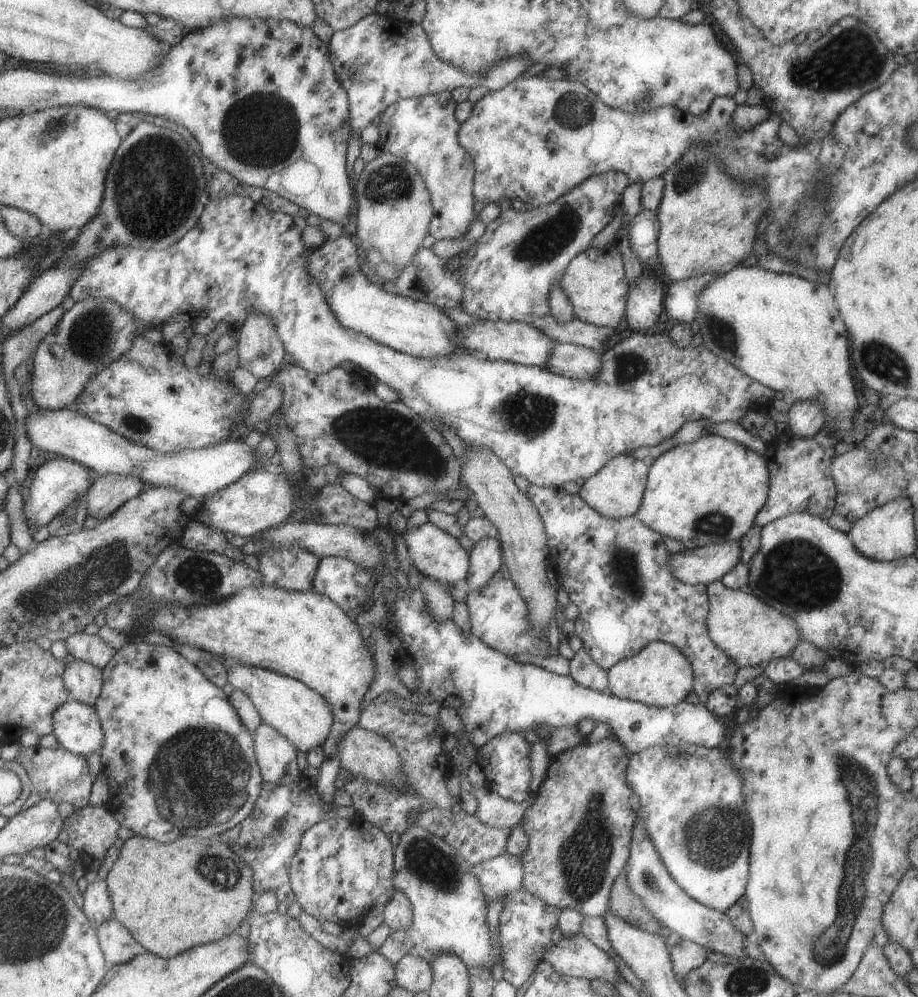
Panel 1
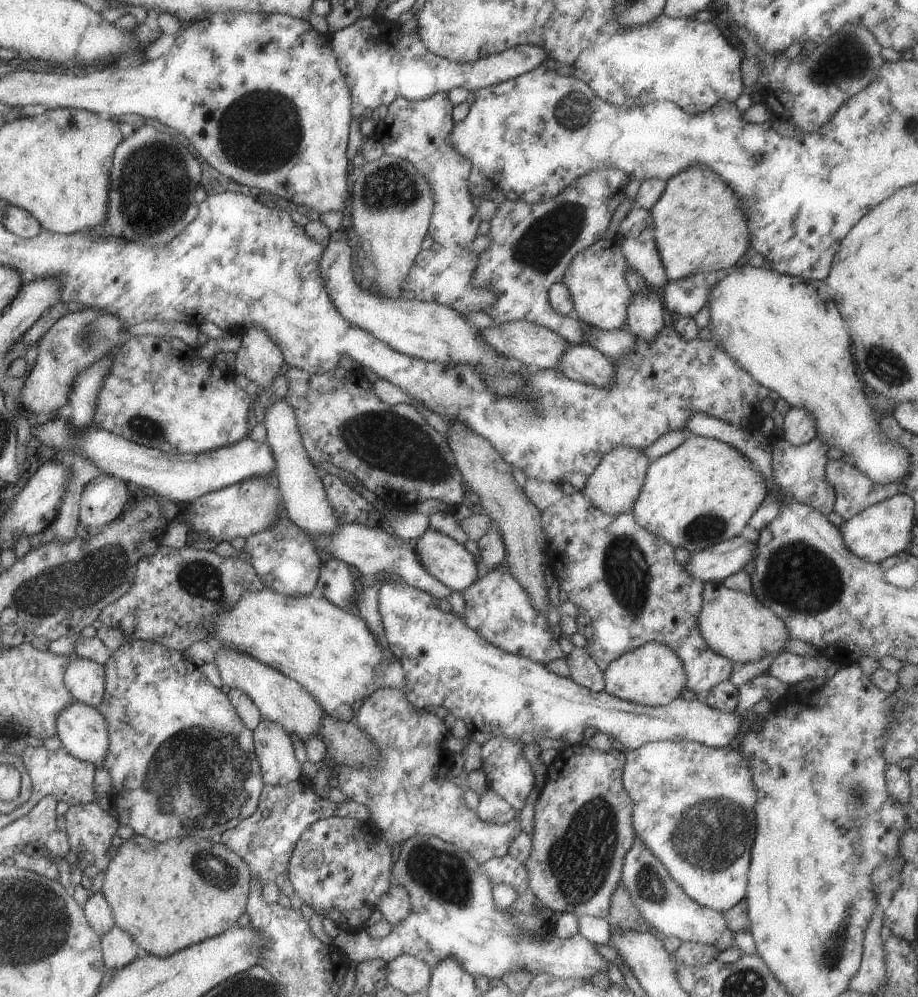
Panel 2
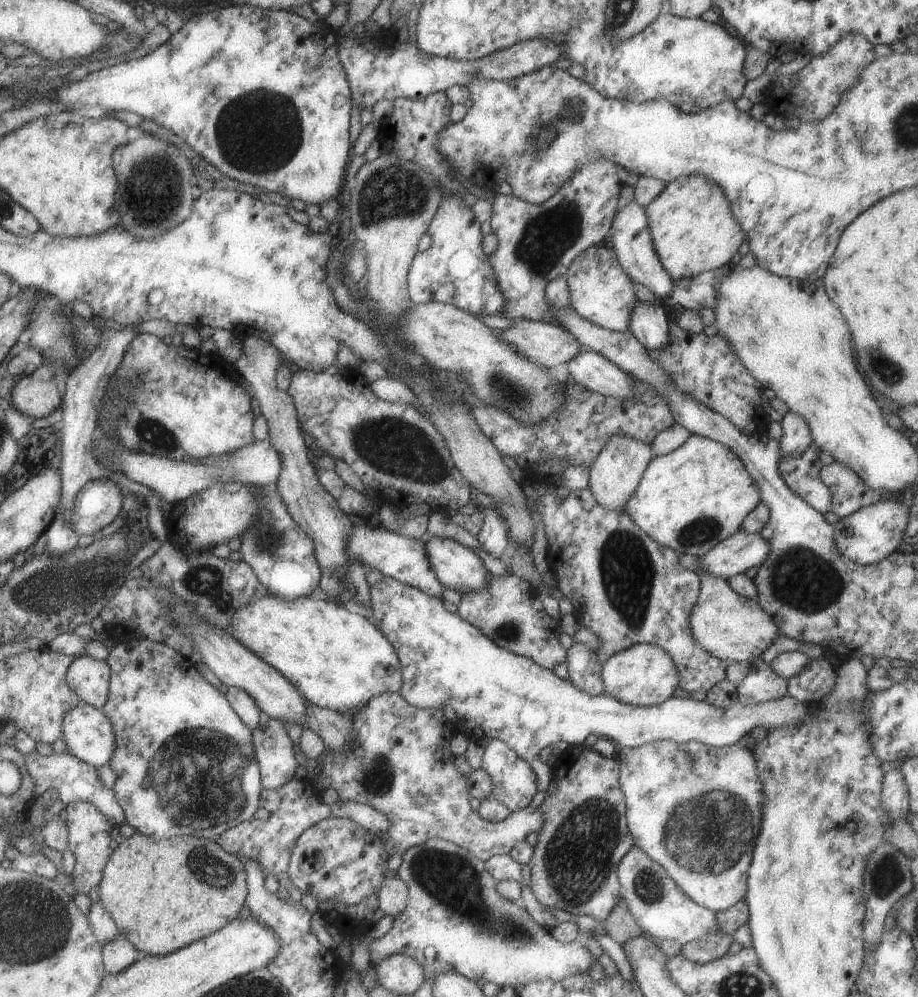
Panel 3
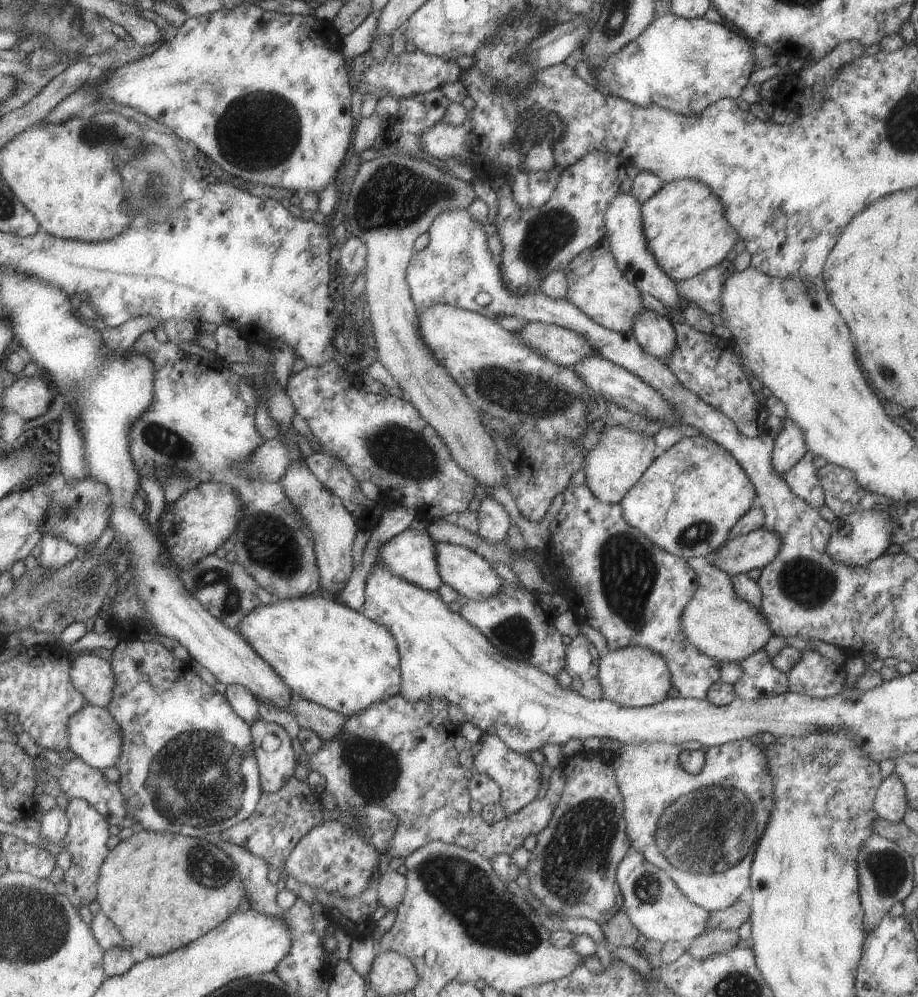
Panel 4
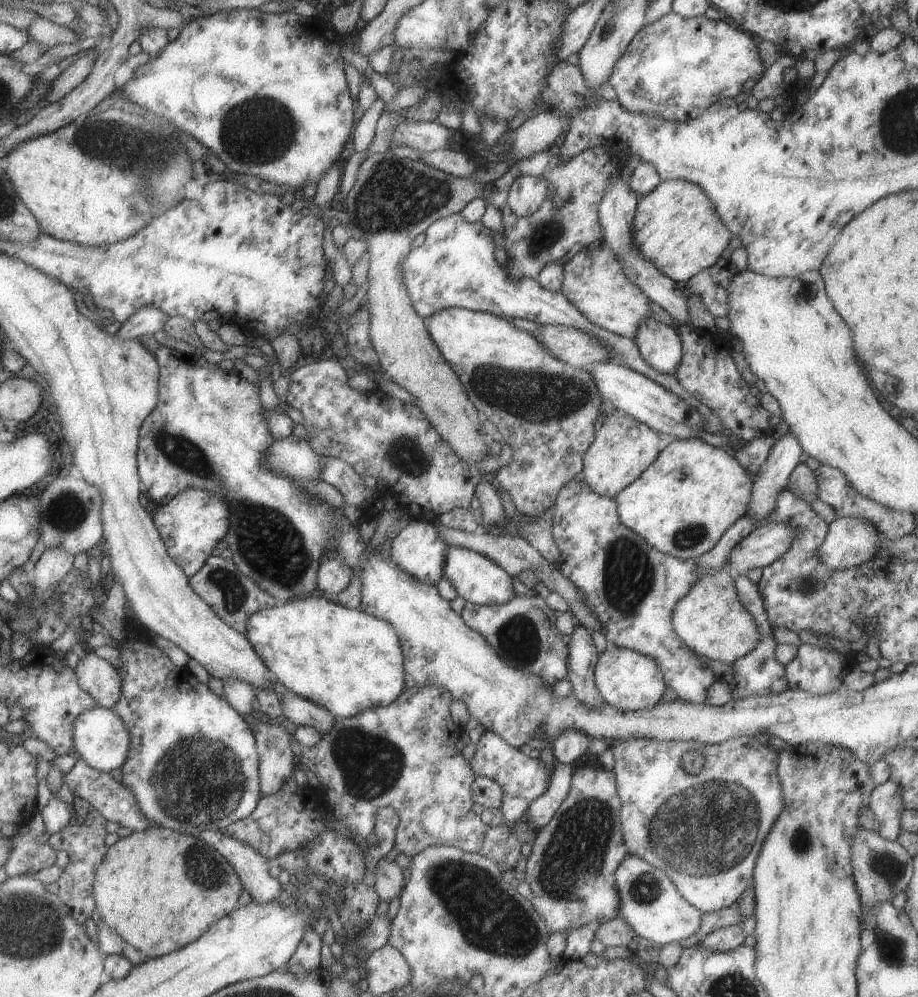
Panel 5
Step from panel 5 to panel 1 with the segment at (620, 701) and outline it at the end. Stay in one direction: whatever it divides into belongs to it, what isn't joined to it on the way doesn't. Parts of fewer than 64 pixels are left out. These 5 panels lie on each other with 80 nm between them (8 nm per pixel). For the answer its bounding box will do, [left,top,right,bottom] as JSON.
[606,641,694,707]

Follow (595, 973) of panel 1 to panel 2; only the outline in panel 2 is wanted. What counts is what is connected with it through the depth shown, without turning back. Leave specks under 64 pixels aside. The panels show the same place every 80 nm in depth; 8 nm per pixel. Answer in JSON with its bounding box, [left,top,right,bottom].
[331,835,608,980]

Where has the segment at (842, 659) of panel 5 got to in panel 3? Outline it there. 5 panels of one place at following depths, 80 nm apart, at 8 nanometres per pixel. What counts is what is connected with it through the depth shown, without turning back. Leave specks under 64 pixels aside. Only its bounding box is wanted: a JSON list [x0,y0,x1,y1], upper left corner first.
[787,656,836,703]

